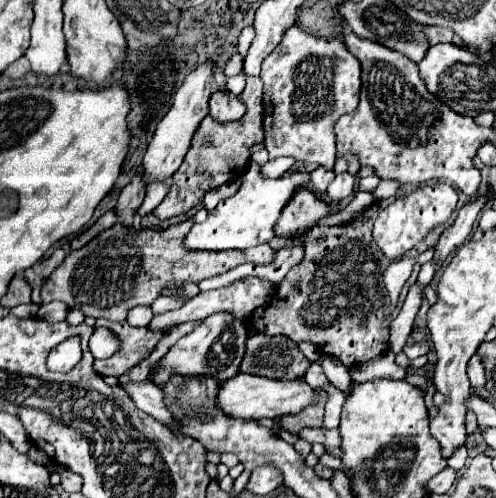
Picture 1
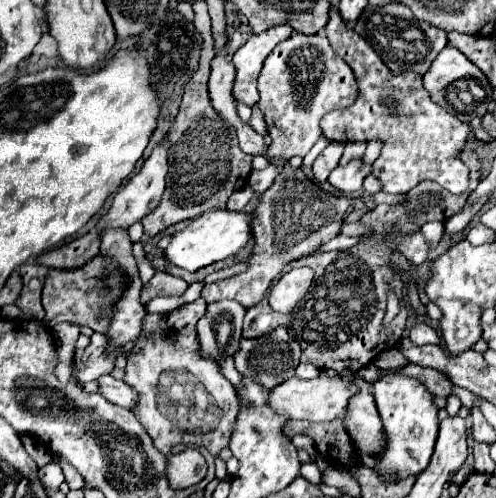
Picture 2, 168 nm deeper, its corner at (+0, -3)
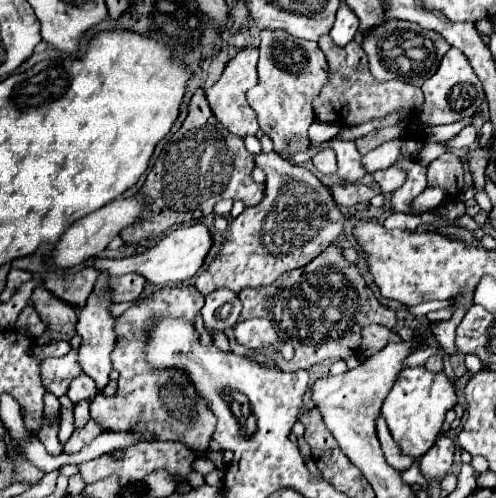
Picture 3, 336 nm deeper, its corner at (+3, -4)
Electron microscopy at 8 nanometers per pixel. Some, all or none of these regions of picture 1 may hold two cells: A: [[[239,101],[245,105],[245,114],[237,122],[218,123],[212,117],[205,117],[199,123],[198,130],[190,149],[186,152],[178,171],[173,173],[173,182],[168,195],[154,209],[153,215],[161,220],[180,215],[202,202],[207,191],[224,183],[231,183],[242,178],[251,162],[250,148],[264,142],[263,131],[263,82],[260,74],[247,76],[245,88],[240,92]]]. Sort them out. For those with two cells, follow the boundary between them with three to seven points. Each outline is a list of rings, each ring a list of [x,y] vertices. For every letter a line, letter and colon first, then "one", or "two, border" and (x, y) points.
A: one

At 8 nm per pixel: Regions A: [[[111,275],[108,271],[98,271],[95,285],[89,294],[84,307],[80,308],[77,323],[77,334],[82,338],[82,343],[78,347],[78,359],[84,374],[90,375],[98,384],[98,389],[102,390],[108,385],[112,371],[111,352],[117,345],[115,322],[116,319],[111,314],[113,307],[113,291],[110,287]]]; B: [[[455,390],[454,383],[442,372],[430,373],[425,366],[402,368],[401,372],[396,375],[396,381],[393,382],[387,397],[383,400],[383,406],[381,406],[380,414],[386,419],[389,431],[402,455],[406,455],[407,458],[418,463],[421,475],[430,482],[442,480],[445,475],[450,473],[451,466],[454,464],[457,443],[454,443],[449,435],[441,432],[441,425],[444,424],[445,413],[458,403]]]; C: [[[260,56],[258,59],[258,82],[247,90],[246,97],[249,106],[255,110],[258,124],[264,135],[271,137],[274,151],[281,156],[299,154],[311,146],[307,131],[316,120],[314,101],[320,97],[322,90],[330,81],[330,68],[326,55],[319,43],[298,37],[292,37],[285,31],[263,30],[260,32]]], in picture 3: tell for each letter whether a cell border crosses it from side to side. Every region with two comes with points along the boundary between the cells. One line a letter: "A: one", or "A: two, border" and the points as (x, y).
A: one
B: two, border (440, 431), (431, 446), (418, 459), (418, 462)
C: one

